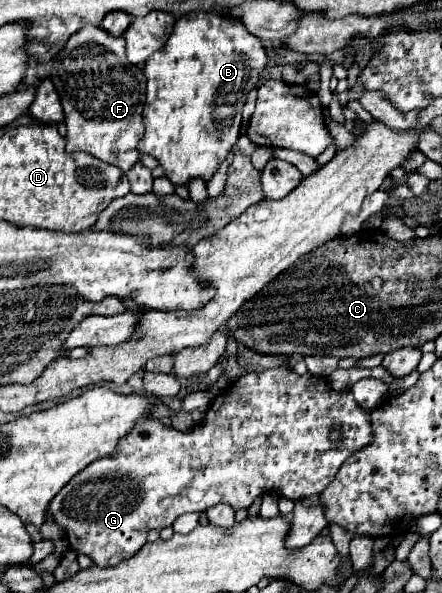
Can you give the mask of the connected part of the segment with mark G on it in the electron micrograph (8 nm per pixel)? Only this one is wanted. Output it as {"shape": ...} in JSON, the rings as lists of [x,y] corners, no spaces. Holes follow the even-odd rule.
{"shape":[[[287,367],[247,373],[215,397],[203,423],[191,433],[181,433],[159,419],[141,421],[119,441],[113,455],[97,459],[77,473],[51,499],[45,517],[67,533],[73,551],[91,557],[99,567],[113,567],[145,545],[147,531],[171,527],[183,513],[201,513],[217,503],[229,503],[235,511],[245,509],[255,497],[273,489],[293,501],[321,493],[333,481],[341,463],[357,449],[369,445],[371,435],[369,413],[353,401],[349,391],[333,391],[327,379],[313,373],[295,375]],[[339,421],[343,421],[341,439],[333,441],[331,431]]]}

